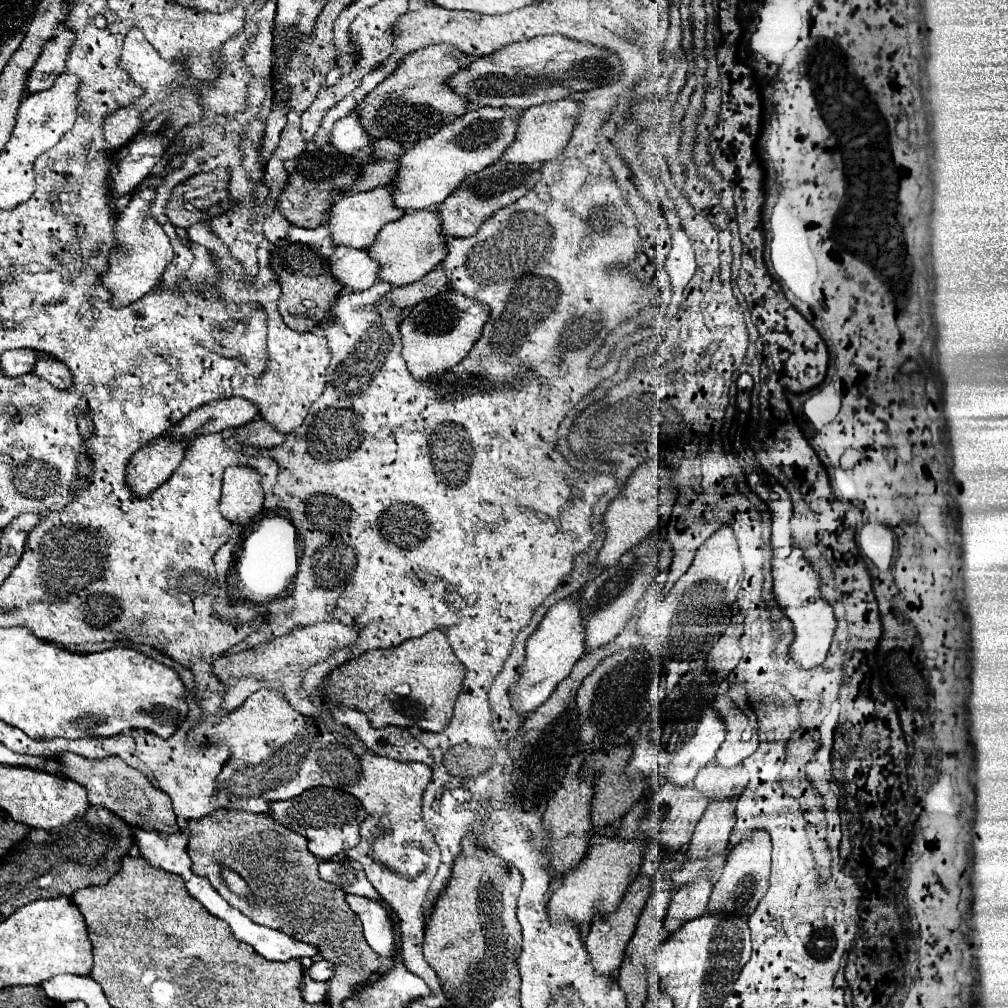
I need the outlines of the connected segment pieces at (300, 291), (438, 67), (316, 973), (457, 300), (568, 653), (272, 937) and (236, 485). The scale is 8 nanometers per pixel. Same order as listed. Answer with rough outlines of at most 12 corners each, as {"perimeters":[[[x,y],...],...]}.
{"perimeters":[[[306,244],[272,252],[288,328],[326,320],[340,284]],[[448,44],[404,56],[356,106],[368,136],[432,136],[468,102]],[[326,960],[314,962],[308,974],[312,980],[326,980],[332,976],[332,964]],[[452,290],[398,328],[418,382],[458,364],[490,308]],[[578,600],[548,610],[526,640],[512,710],[532,714],[584,654]],[[232,908],[232,936],[268,960],[318,950]],[[226,468],[220,512],[250,526],[264,492],[254,468]]]}

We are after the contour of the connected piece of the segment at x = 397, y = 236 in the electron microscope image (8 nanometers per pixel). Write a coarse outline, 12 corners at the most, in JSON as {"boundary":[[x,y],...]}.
{"boundary":[[410,210],[366,252],[378,280],[404,286],[446,256],[440,220]]}

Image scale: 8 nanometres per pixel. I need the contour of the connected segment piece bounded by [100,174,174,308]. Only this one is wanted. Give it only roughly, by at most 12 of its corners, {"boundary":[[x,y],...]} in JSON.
{"boundary":[[148,176],[118,214],[100,282],[114,308],[140,300],[174,258]]}

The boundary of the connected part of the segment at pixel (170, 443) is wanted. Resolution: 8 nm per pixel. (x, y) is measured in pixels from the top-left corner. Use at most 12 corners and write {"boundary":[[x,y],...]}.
{"boundary":[[154,438],[128,468],[136,498],[162,486],[184,458],[184,444]]}

